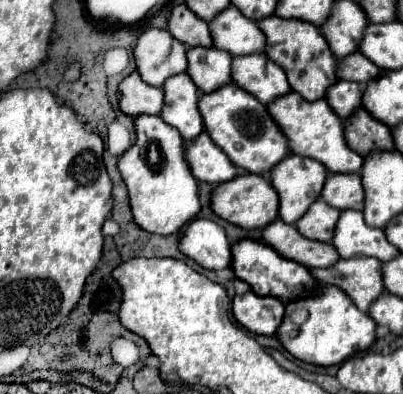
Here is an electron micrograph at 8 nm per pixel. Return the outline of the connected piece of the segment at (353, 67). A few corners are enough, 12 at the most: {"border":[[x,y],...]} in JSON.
{"border":[[363,53],[337,59],[337,79],[369,83],[379,75]]}

